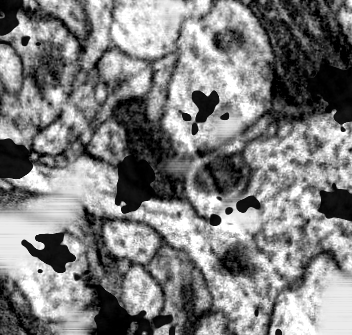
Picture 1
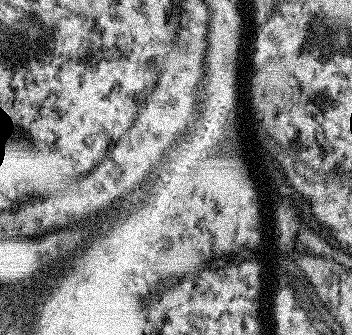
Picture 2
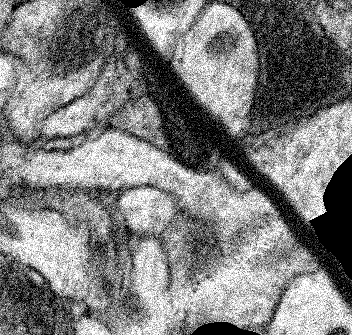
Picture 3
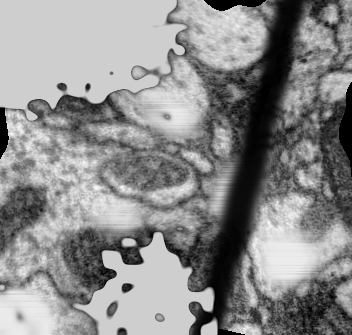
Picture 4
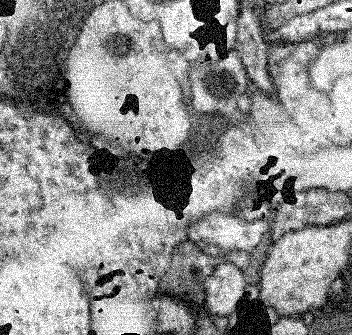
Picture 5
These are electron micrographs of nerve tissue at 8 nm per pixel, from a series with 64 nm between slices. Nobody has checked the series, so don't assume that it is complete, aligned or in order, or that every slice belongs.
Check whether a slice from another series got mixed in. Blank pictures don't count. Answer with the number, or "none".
2

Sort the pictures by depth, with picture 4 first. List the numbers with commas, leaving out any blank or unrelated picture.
4, 3, 1, 5

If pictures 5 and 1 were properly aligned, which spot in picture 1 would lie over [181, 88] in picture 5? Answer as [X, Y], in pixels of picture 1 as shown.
[164, 83]

